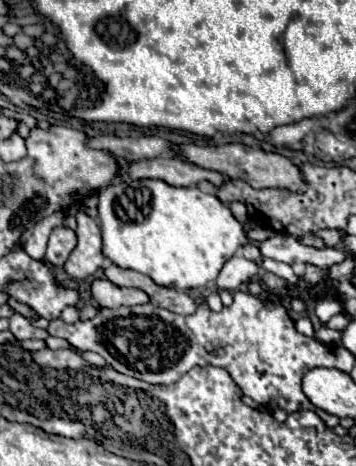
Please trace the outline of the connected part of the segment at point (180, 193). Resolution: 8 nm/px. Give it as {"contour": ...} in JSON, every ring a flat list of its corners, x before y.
{"contour":[[119,174,109,186,99,190,99,218,103,232,103,254,111,262,121,268,133,268,147,274,159,286,177,290,201,288,207,282,213,282,223,264,235,256,237,248,249,242,245,232,257,226,253,220,239,222,227,204,223,204,215,194,201,192,197,186,175,188,163,180,131,180,125,174]]}

